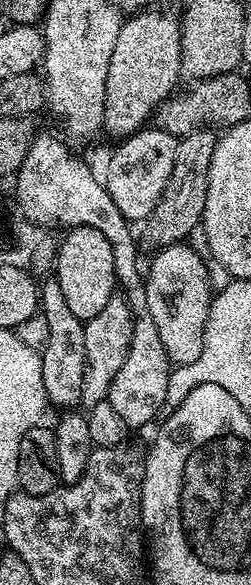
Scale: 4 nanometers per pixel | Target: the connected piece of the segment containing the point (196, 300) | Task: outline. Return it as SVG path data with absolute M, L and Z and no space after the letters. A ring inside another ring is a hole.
M180 242L178 244L171 244L167 248L160 248L154 253L155 256L151 260L151 269L146 269L145 283L147 286L147 306L148 314L153 318L153 322L157 325L157 330L161 334L161 342L165 346L165 354L171 359L172 365L178 366L180 364L192 364L197 362L197 358L201 358L201 348L205 342L205 322L209 318L209 310L211 309L211 297L213 295L213 287L211 288L211 280L207 277L208 261L198 256L193 249L190 248L190 243Z

